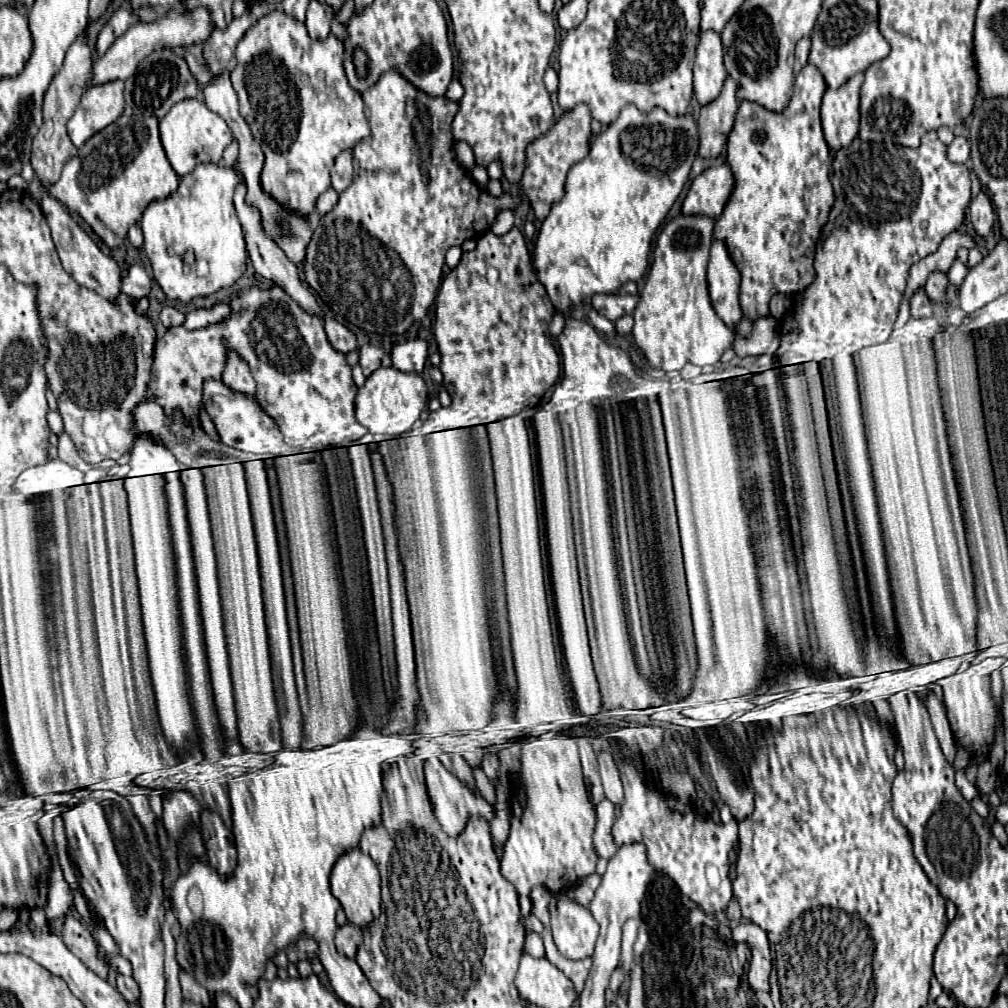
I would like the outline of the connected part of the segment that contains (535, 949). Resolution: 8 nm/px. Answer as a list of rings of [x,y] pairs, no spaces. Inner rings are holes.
[[[528,932],[527,934],[525,938],[525,951],[534,958],[540,959],[545,957],[545,948],[541,936],[532,935],[537,934],[535,932]]]

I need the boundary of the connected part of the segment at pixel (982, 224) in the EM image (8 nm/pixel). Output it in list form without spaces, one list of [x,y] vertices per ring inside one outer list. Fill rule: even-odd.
[[[981,190],[977,194],[977,198],[973,198],[973,202],[969,204],[969,210],[971,210],[971,222],[973,222],[975,232],[985,238],[995,224],[995,212],[993,212],[989,194]]]

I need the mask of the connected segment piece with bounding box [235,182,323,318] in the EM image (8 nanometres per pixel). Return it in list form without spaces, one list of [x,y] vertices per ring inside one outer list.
[[[241,182],[241,186],[239,186],[237,192],[235,192],[235,210],[237,210],[237,216],[239,216],[241,224],[243,224],[245,242],[247,242],[247,252],[249,252],[249,258],[251,258],[255,270],[257,270],[261,276],[265,276],[265,278],[273,280],[275,284],[279,284],[307,314],[321,318],[321,316],[323,316],[323,314],[321,314],[321,306],[317,304],[315,296],[311,294],[311,290],[309,290],[309,288],[305,286],[305,282],[301,280],[301,276],[299,276],[299,272],[297,272],[297,266],[295,266],[291,260],[287,260],[287,256],[279,250],[279,246],[263,234],[259,212],[257,212],[255,208],[251,208],[251,206],[245,204],[245,184],[243,184],[243,182]]]

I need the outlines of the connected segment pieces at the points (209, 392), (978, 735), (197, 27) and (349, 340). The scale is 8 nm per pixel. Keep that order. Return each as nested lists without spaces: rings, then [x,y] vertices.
[[[209,380],[205,382],[203,388],[203,402],[205,402],[205,410],[211,416],[221,442],[243,450],[243,452],[253,452],[253,454],[269,454],[269,456],[285,456],[285,454],[295,454],[297,450],[293,450],[291,446],[285,444],[281,430],[277,428],[277,424],[261,410],[259,402],[249,400],[247,396],[233,392],[231,388],[227,388],[223,382],[217,380]]]
[[[987,658],[979,664],[971,664],[963,672],[955,672],[947,678],[941,678],[937,684],[943,688],[943,700],[947,708],[947,718],[951,722],[953,736],[957,740],[957,746],[971,748],[975,744],[981,744],[981,758],[987,756],[987,750],[993,744],[993,732],[995,732],[995,706],[991,698],[991,688],[989,688],[989,674],[997,670],[1005,658]]]
[[[197,8],[195,12],[177,12],[169,10],[163,14],[157,22],[137,22],[131,26],[115,44],[93,64],[93,84],[107,84],[113,80],[127,80],[137,64],[145,60],[151,52],[159,48],[171,48],[171,46],[187,46],[187,44],[197,44],[203,42],[209,32],[213,30],[213,24],[209,20],[209,12],[203,8]]]
[[[327,318],[325,320],[325,332],[327,332],[327,338],[329,338],[331,346],[337,352],[349,354],[349,352],[357,350],[357,336],[349,328],[345,328],[343,324],[339,324],[337,320]]]

